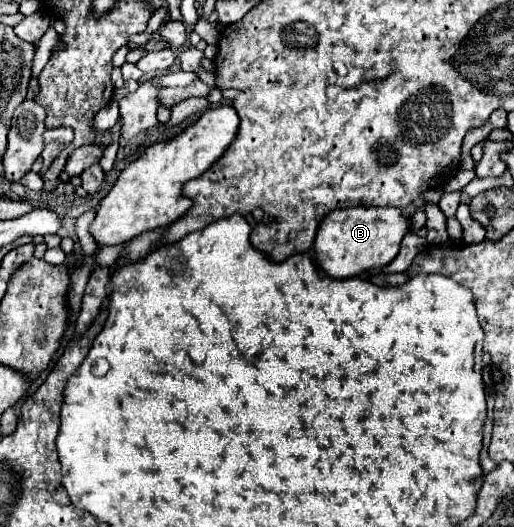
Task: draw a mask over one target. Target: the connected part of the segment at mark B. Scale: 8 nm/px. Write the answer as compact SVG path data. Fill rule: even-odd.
M348 207L332 211L324 217L320 231L316 231L314 253L318 265L336 279L354 277L360 271L388 265L400 251L400 241L410 231L410 219L392 207Z

